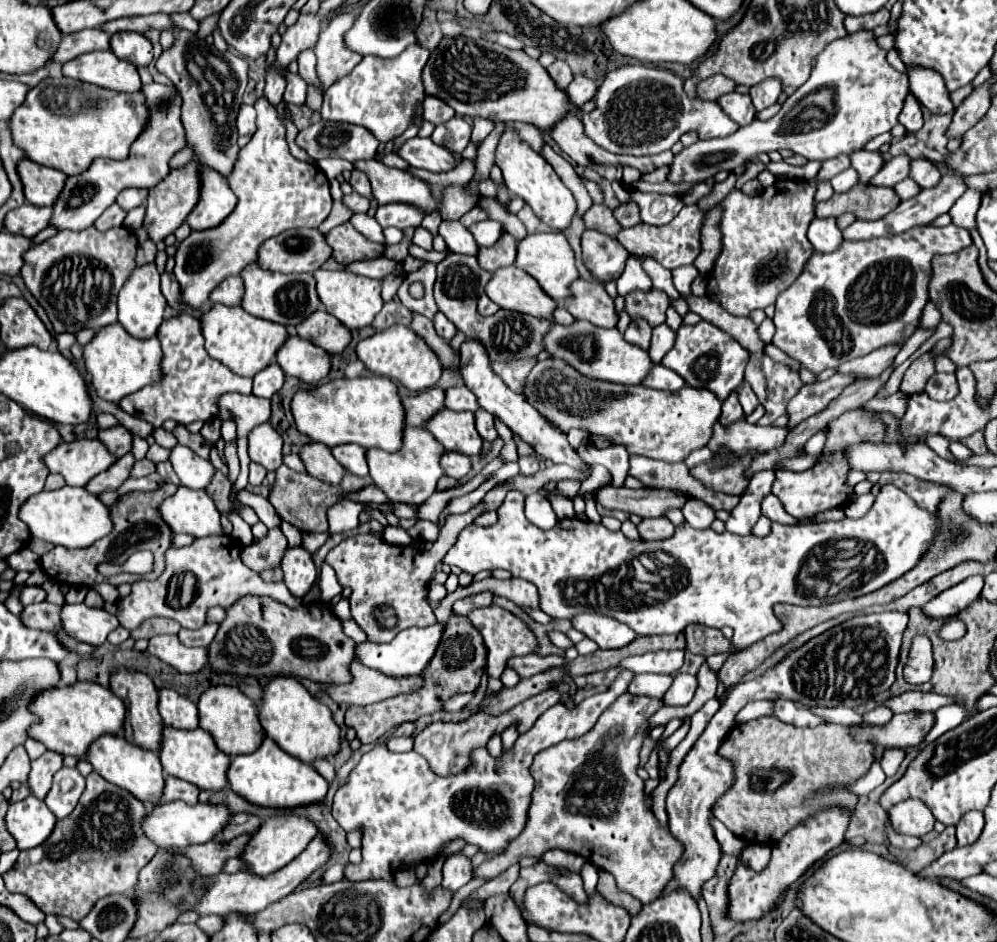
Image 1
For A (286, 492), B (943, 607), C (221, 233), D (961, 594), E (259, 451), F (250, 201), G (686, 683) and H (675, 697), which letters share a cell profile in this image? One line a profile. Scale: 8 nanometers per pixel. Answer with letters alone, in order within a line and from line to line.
A
B D
C F
E
G H

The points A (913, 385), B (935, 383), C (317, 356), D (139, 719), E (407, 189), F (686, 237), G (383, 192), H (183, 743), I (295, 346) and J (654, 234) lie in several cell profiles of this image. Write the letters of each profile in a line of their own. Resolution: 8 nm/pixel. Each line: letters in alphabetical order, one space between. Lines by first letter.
A
B
C I
D
E G
F J
H

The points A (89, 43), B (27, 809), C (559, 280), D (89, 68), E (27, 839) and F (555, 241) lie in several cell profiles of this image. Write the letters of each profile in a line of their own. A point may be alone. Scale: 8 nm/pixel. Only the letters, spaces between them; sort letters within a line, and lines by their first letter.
A
B E
C F
D

